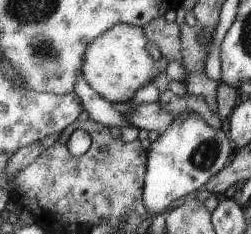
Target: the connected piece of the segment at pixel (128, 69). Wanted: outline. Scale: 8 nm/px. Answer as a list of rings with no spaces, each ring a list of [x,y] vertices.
[[[119,24],[97,37],[88,45],[83,59],[82,75],[87,84],[103,99],[113,104],[129,103],[145,85],[152,84],[155,77],[167,69],[169,61],[155,61],[147,51],[149,41],[141,27]]]

